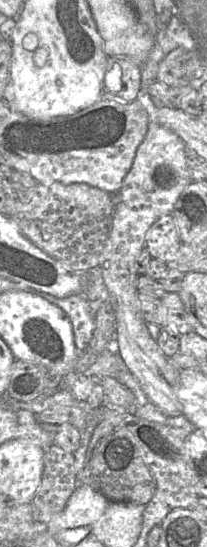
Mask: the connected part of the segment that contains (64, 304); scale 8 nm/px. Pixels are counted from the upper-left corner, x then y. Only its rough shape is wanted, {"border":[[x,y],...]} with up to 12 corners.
{"border":[[37,293],[69,318],[78,351],[88,346],[98,305],[81,293],[57,298]]}

